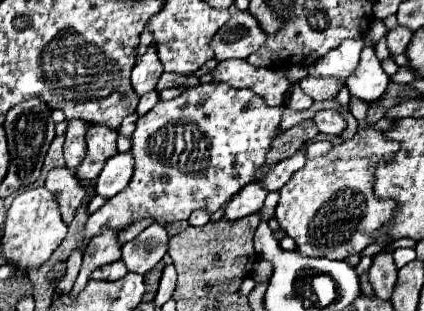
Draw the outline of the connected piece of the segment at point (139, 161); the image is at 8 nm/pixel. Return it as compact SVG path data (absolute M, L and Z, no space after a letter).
M198 83L198 85L194 85L194 87L188 87L180 97L176 97L176 99L172 99L172 101L158 101L152 111L148 111L146 115L138 117L138 121L136 121L136 131L134 131L134 135L132 135L132 149L130 149L130 153L134 155L134 175L132 175L128 187L126 187L124 191L120 191L118 195L114 195L112 199L108 199L96 213L92 213L92 215L88 217L88 221L86 221L86 225L84 225L84 237L82 237L80 245L78 245L76 249L72 249L72 253L70 253L70 257L68 257L68 261L66 261L66 267L68 267L68 269L66 269L66 275L64 275L64 279L58 283L56 293L68 293L68 291L70 291L70 285L74 283L74 279L76 279L76 275L78 275L78 271L80 271L80 265L82 265L82 251L84 251L86 243L88 243L92 237L96 237L104 227L120 231L120 229L126 229L128 225L132 225L134 221L146 219L146 217L152 217L154 223L158 223L158 225L168 225L168 223L172 223L172 221L188 219L194 211L216 213L230 197L234 197L234 195L236 195L244 185L248 185L248 183L260 183L266 191L282 189L282 187L286 185L288 177L292 177L292 173L298 171L298 169L306 163L306 147L300 147L292 157L282 159L282 161L276 161L276 163L270 165L268 171L262 171L262 167L266 165L266 155L268 155L268 151L270 151L270 147L272 147L272 141L282 133L282 131L280 131L282 113L284 113L284 105L270 107L270 105L266 105L266 101L264 101L260 95L256 95L252 89L232 89L228 83L218 83L218 85L216 85L216 83Z

